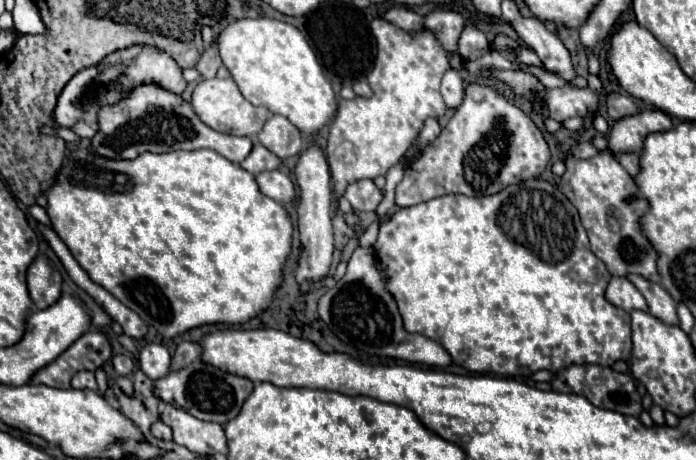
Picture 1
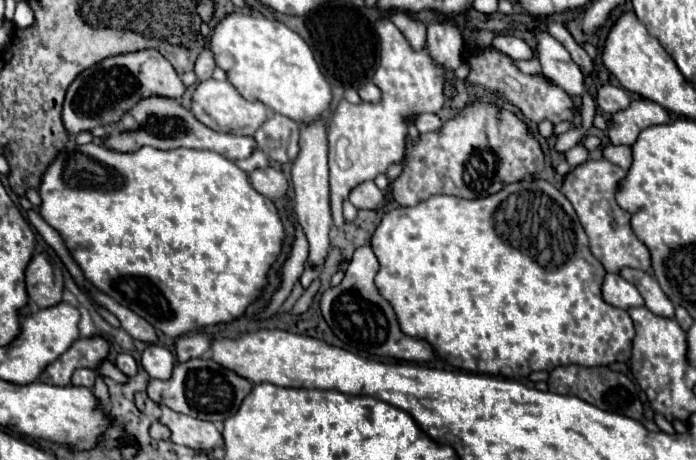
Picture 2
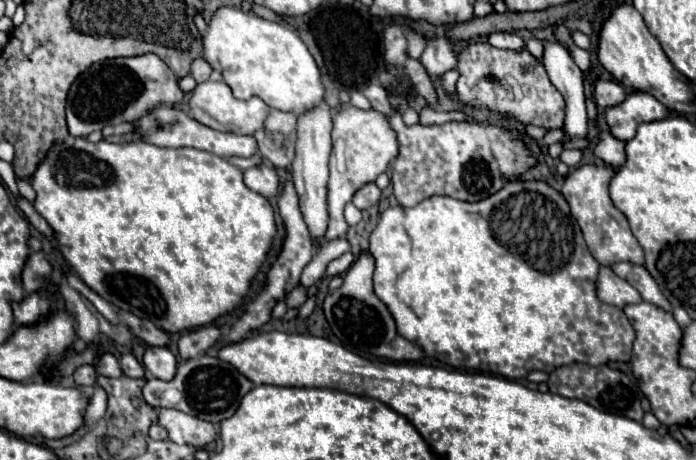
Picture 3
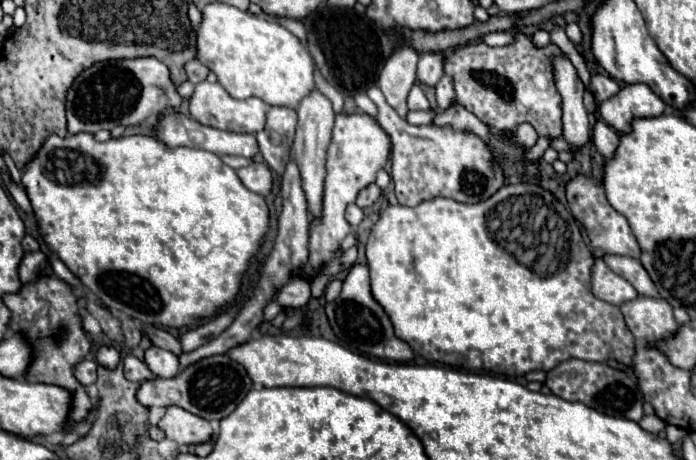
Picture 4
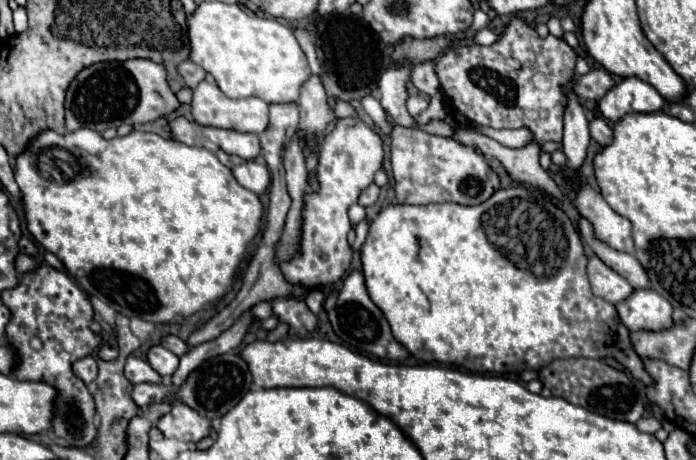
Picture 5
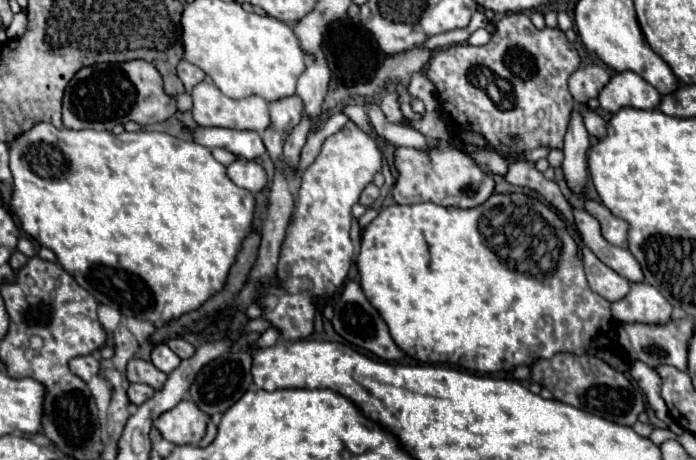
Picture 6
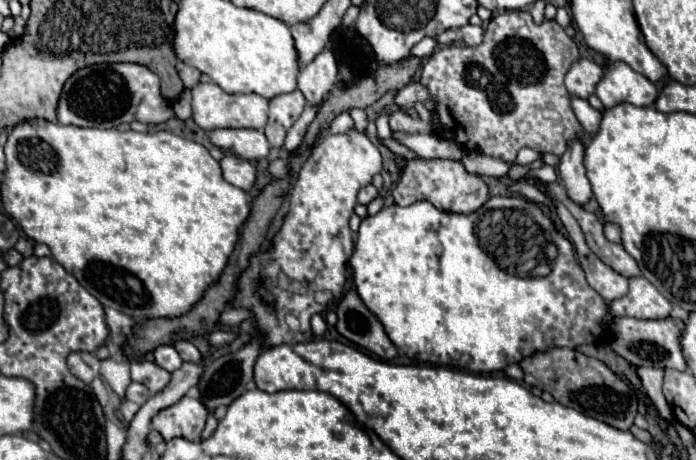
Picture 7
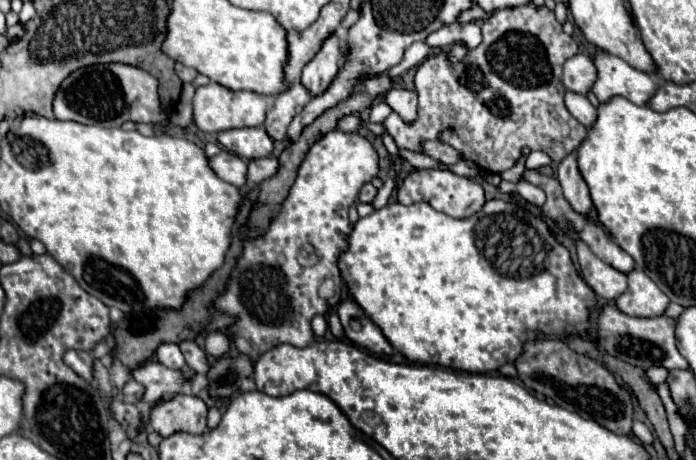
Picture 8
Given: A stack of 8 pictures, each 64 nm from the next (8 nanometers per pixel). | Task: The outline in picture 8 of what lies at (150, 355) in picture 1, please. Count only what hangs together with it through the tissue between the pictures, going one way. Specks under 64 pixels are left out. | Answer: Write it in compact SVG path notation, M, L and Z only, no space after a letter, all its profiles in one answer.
M162 344L162 346L156 350L156 356L158 356L158 362L164 364L166 368L182 370L182 368L186 366L186 360L184 360L178 344Z

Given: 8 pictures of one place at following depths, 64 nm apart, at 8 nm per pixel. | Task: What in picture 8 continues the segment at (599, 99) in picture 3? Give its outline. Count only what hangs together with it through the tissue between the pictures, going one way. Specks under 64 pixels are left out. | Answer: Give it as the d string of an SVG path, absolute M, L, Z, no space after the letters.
M576 54L564 64L564 86L576 94L588 94L596 82L596 66L588 56Z

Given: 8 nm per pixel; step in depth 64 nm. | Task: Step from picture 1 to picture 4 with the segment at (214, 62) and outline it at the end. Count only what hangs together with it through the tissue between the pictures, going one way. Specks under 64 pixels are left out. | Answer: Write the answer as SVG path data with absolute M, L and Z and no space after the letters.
M194 58L194 60L190 60L190 62L186 64L186 74L188 74L188 80L190 80L192 84L198 84L198 82L206 80L208 72L210 72L210 70L208 70L204 64L200 64L198 58Z

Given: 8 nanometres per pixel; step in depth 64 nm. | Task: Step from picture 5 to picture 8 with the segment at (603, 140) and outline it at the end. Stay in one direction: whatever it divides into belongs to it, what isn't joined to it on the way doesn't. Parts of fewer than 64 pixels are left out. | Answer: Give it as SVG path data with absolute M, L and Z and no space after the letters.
M566 92L566 108L586 128L592 128L592 124L596 122L596 108L582 94Z

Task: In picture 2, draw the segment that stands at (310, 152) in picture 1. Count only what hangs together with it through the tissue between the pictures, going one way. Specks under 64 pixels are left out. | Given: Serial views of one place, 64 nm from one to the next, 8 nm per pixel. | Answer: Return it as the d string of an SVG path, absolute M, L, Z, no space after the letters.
M324 120L314 124L300 126L300 154L292 166L292 184L294 184L294 210L298 216L298 224L302 226L306 240L310 244L310 254L306 266L322 268L328 250L330 250L330 230L332 230L332 214L330 214L330 184L328 184L328 136Z

